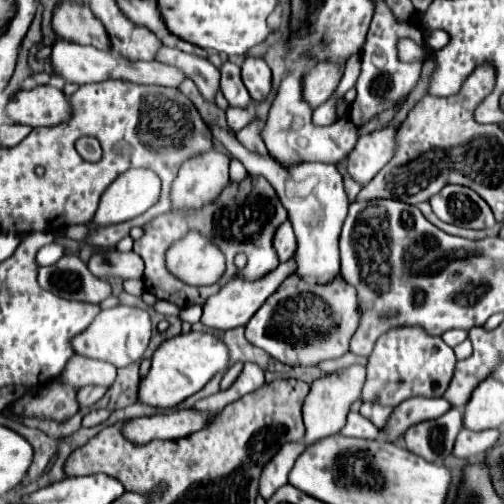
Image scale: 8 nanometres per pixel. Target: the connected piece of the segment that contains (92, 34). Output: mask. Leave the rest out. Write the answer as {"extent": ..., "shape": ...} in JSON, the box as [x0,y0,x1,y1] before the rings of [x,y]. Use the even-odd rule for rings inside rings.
{"extent":[53,3,111,51],"shape":[[[59,3],[53,11],[53,29],[59,37],[75,41],[77,45],[91,45],[95,49],[111,51],[111,39],[103,23],[91,13],[87,5]]]}

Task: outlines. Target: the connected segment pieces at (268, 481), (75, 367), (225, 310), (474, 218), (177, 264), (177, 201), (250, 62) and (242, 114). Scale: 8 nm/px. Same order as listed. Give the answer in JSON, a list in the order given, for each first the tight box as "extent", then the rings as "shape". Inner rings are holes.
[{"extent":[259,443,305,501],"shape":[[[303,443],[283,445],[283,447],[279,449],[279,453],[267,463],[267,469],[263,469],[261,483],[259,483],[259,491],[261,491],[261,497],[263,497],[265,501],[269,501],[279,487],[287,485],[289,471],[293,469],[297,457],[299,457],[303,451],[305,451],[305,445],[303,445]]]},{"extent":[61,355,117,387],"shape":[[[75,355],[69,359],[65,371],[61,373],[63,381],[67,381],[73,387],[83,387],[83,385],[111,385],[115,381],[117,367],[99,361],[99,359],[89,359]]]},{"extent":[201,257,295,329],"shape":[[[291,257],[289,261],[285,263],[279,263],[277,269],[269,271],[263,279],[259,281],[247,281],[243,275],[235,275],[231,277],[229,283],[225,283],[219,293],[211,295],[205,305],[203,305],[203,317],[201,317],[201,323],[207,325],[207,327],[213,327],[213,329],[235,329],[235,327],[241,327],[241,325],[247,325],[249,319],[255,315],[255,311],[267,301],[269,295],[273,295],[277,291],[277,287],[285,281],[287,275],[295,273],[295,257]]]},{"extent":[431,185,497,229],"shape":[[[445,185],[435,197],[431,197],[433,213],[451,225],[469,229],[489,229],[497,221],[491,207],[469,187]]]},{"extent":[167,233,225,285],"shape":[[[189,233],[169,247],[167,269],[187,285],[213,285],[225,271],[225,257],[211,241]]]},{"extent":[171,151,229,209],"shape":[[[221,151],[199,153],[183,161],[171,187],[173,209],[195,207],[213,201],[229,181],[229,157]]]},{"extent":[241,57,271,103],"shape":[[[247,57],[241,65],[241,75],[243,75],[243,83],[249,95],[253,97],[253,101],[257,103],[265,101],[271,91],[271,71],[267,63],[263,59]]]},{"extent":[225,107,253,133],"shape":[[[229,107],[229,109],[225,111],[225,117],[227,117],[229,129],[233,129],[235,133],[237,133],[239,129],[243,129],[243,127],[253,119],[247,109],[235,109],[235,107]]]}]

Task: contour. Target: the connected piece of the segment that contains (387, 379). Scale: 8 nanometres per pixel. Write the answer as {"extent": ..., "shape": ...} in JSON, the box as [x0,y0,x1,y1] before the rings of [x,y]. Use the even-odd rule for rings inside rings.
{"extent":[363,327,455,407],"shape":[[[397,327],[379,337],[369,363],[367,381],[363,387],[363,401],[397,407],[409,397],[439,397],[447,391],[455,375],[455,351],[441,339],[427,335],[421,327]]]}

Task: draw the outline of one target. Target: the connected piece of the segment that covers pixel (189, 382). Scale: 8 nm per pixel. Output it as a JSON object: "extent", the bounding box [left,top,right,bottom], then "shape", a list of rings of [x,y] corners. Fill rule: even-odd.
{"extent":[139,331,229,407],"shape":[[[189,331],[161,343],[153,353],[149,375],[139,385],[139,401],[153,407],[175,407],[193,393],[201,391],[217,373],[229,369],[227,345],[209,331]]]}

